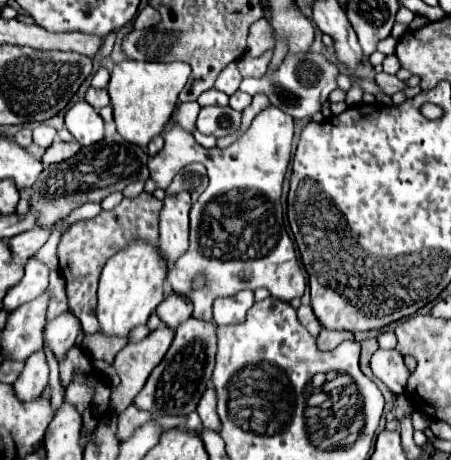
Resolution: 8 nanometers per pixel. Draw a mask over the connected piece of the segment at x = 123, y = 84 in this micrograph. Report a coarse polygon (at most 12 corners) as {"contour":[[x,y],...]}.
{"contour":[[113,68],[117,132],[145,148],[171,118],[191,68]]}

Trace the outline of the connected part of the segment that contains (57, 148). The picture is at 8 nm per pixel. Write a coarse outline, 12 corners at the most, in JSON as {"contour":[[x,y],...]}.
{"contour":[[57,140],[41,156],[43,164],[75,156],[81,146],[77,142]]}

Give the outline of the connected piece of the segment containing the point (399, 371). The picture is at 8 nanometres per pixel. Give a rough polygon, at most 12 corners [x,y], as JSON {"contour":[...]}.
{"contour":[[377,350],[371,370],[393,394],[409,372],[399,352]]}

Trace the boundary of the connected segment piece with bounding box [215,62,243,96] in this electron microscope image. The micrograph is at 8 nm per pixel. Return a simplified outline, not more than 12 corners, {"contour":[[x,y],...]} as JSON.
{"contour":[[231,62],[215,82],[225,94],[235,94],[241,84],[237,64]]}

